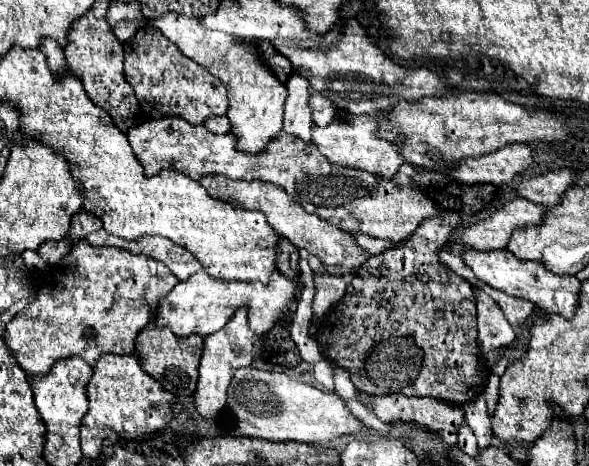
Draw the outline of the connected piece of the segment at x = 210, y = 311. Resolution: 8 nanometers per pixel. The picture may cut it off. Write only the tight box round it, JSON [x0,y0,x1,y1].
[154,270,300,338]

